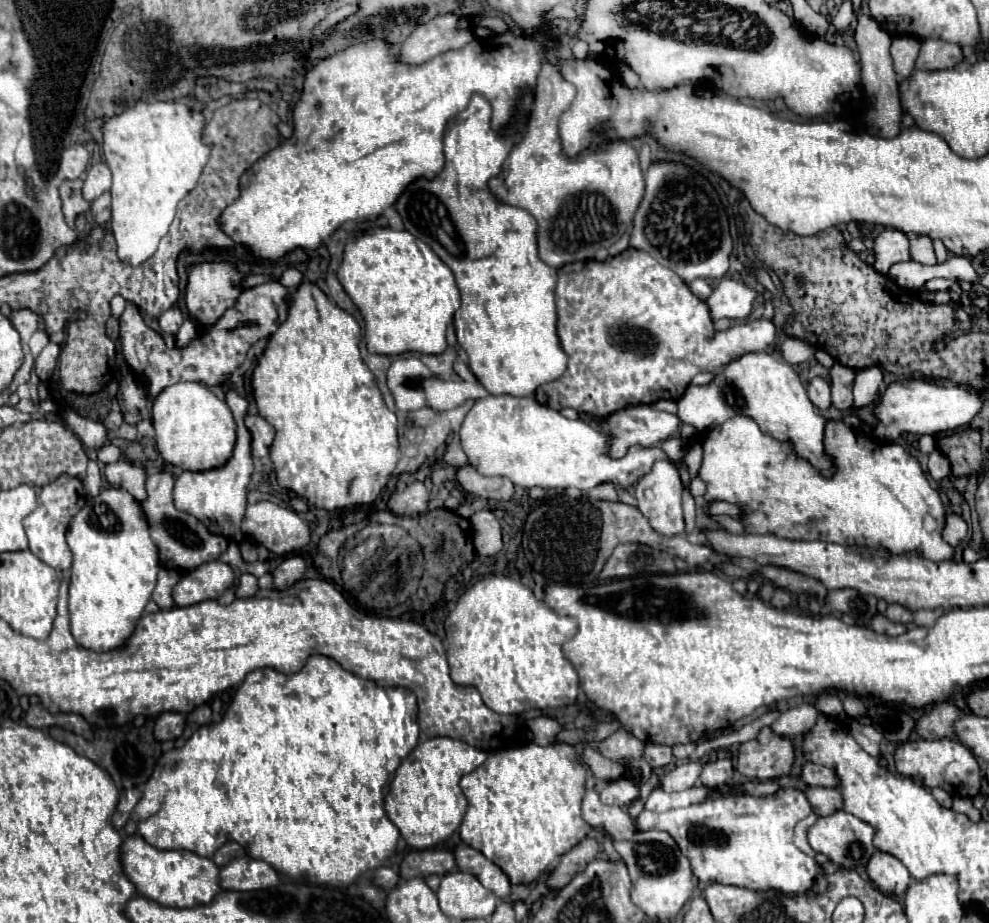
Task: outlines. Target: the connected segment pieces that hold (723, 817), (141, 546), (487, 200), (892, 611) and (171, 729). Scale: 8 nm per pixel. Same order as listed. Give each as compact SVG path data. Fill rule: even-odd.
M729 784L717 786L709 792L705 802L697 802L685 808L675 808L667 812L649 812L643 810L635 826L639 832L645 830L661 830L669 832L671 838L677 842L683 856L689 858L693 874L701 882L719 882L719 884L733 884L749 890L781 890L785 894L803 894L809 892L817 874L821 874L819 864L803 854L793 844L793 826L811 814L811 806L805 794L797 788L779 788L771 796L751 796L745 792L733 792Z
M107 488L101 490L97 498L91 498L71 520L67 530L67 544L73 552L73 566L71 566L71 582L69 582L69 618L71 618L71 634L77 642L89 650L107 652L129 634L133 634L133 626L139 620L143 608L151 600L151 592L157 582L159 572L159 558L157 546L149 536L149 526L143 516L139 502L123 488Z
M527 94L519 106L519 114L513 118L511 126L507 130L503 130L501 134L497 134L495 130L491 130L491 106L487 100L471 100L469 108L463 110L463 114L457 114L449 126L447 126L447 132L445 132L445 168L443 172L435 178L435 180L425 180L425 178L419 178L415 180L411 186L405 188L405 192L399 196L395 208L397 212L401 214L403 218L403 224L405 224L405 230L411 232L413 236L421 238L425 244L431 246L431 250L441 258L443 264L447 264L457 280L457 288L461 292L461 308L455 312L455 332L457 332L457 340L459 340L459 346L467 352L467 358L469 358L469 370L475 374L475 378L479 380L479 384L493 396L499 396L499 394L509 394L509 396L533 396L535 390L547 382L553 382L557 378L561 378L567 370L567 354L563 352L561 348L561 342L559 342L559 336L557 336L557 310L555 310L555 284L557 284L557 270L547 266L539 254L537 254L537 222L533 222L533 216L521 208L513 208L513 206L507 206L507 204L501 204L489 190L487 182L491 176L497 176L505 158L509 156L509 152L513 150L515 146L515 140L519 134L525 132L525 124L527 124L527 116L531 112L531 106L533 106L533 96Z
M889 604L885 610L885 616L887 616L887 620L899 622L899 624L911 624L911 620L913 620L913 614L909 610L905 610L901 604Z
M163 712L157 722L155 722L155 740L165 742L165 740L175 740L183 732L183 716L177 712Z

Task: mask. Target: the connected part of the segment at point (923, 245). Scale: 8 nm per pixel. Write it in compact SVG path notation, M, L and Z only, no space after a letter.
M915 236L911 240L911 260L919 264L935 264L935 252L929 236Z

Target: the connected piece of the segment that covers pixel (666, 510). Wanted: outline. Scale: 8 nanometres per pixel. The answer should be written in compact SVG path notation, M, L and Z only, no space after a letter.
M657 460L653 468L635 484L635 498L637 498L637 508L641 514L649 520L649 524L665 536L681 534L685 530L683 524L683 510L681 510L681 494L683 494L683 482L679 478L679 470L673 460Z

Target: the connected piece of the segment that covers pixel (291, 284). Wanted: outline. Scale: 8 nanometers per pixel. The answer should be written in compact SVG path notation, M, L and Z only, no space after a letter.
M289 268L289 270L285 270L283 274L281 274L281 278L279 278L279 284L283 284L285 288L295 288L295 286L299 286L301 284L301 280L303 280L303 276L301 276L301 272L299 270L295 270L295 268Z

